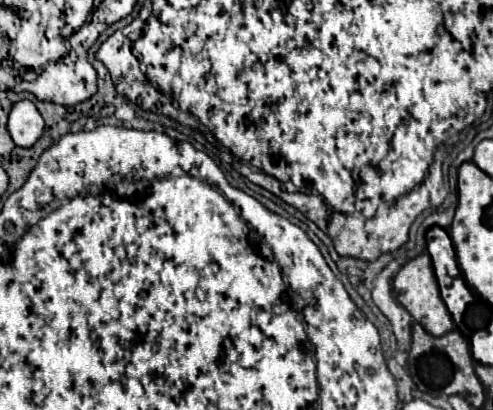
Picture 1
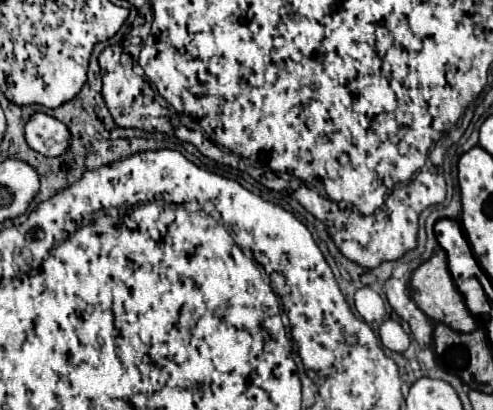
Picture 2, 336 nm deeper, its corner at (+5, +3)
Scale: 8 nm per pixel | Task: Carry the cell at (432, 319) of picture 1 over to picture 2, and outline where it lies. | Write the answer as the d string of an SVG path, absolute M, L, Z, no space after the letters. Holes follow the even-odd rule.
M437 249L433 253L433 257L429 261L425 261L423 265L419 265L415 269L415 273L411 275L411 297L417 303L417 307L433 321L445 323L459 333L471 333L475 329L475 319L467 311L463 297L459 295L459 291L451 279L451 273L447 267L447 257L445 257L443 249Z

